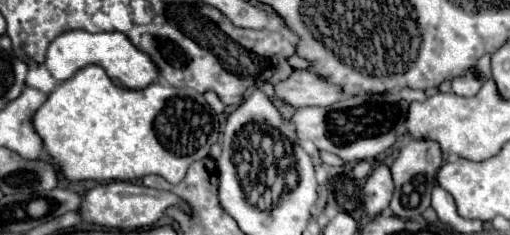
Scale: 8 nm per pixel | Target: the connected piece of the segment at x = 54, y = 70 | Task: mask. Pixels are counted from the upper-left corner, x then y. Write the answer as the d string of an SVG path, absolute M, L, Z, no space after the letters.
M71 30L71 32L59 34L49 44L47 54L45 54L45 62L43 62L43 66L53 74L53 78L57 82L69 80L71 76L75 76L81 68L85 68L89 64L97 64L97 66L105 68L105 72L109 74L109 78L117 86L129 88L129 90L145 88L145 86L153 84L159 76L151 58L147 54L143 54L141 50L137 50L125 34L117 34L117 32L91 34L91 32L85 32L85 30Z

